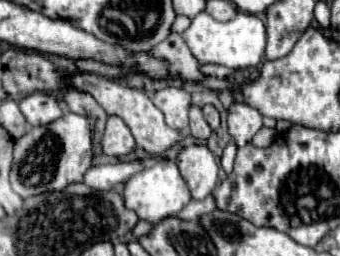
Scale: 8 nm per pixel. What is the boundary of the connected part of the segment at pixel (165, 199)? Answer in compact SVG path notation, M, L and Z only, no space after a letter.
M161 160L159 164L155 164L153 168L145 168L143 172L131 176L125 182L123 188L123 202L129 210L133 210L141 220L157 224L159 220L167 218L167 216L175 216L181 212L181 208L191 200L189 196L189 188L185 186L177 164L173 160Z

